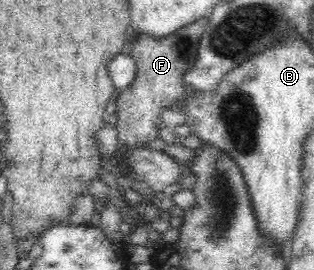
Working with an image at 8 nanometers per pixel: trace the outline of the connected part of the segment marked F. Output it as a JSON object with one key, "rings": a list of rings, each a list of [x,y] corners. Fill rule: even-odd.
{"rings":[[[208,16],[204,19],[197,20],[187,27],[179,28],[170,36],[163,39],[154,39],[148,35],[137,35],[132,45],[131,57],[136,61],[137,71],[134,82],[126,90],[117,91],[115,100],[117,101],[117,149],[115,150],[116,163],[126,168],[129,172],[130,179],[135,178],[131,166],[125,160],[125,154],[134,148],[148,148],[153,141],[160,139],[158,131],[160,130],[162,111],[170,109],[178,109],[181,102],[185,101],[190,96],[190,91],[194,91],[188,86],[183,79],[186,71],[189,71],[195,63],[200,46],[201,36],[204,34]]]}

